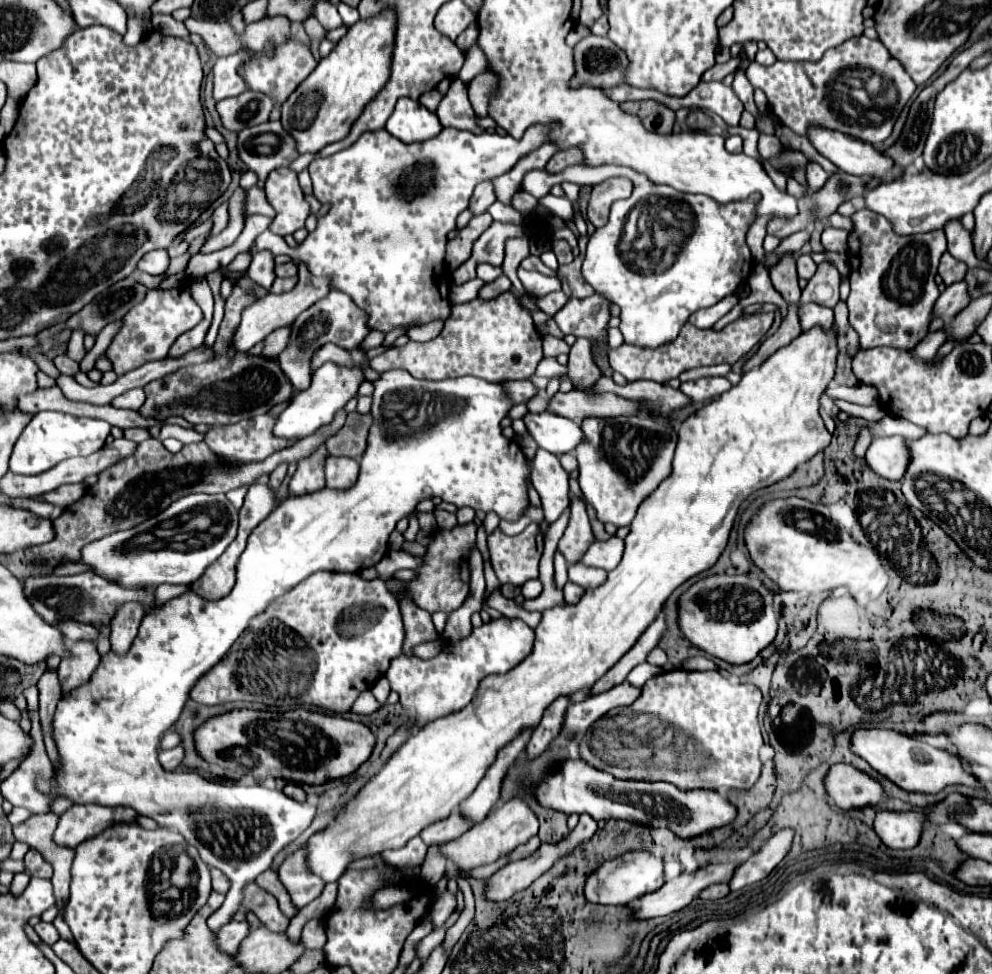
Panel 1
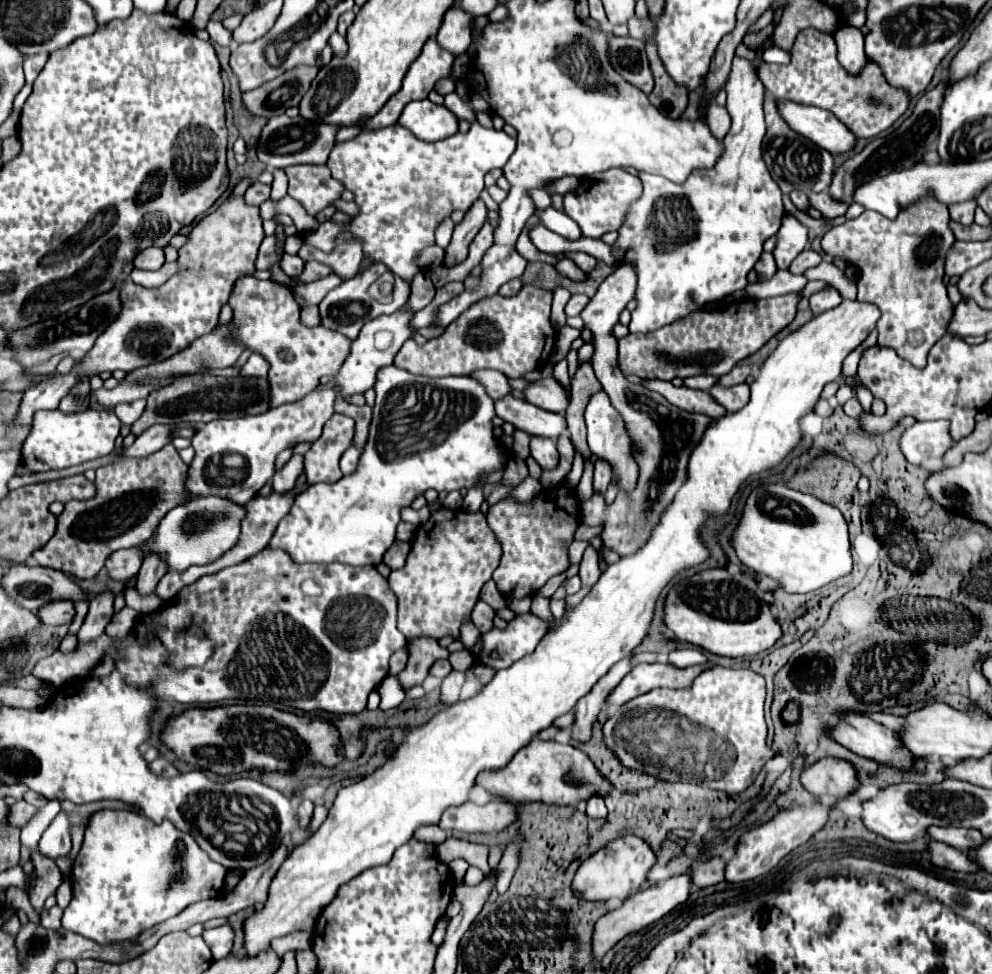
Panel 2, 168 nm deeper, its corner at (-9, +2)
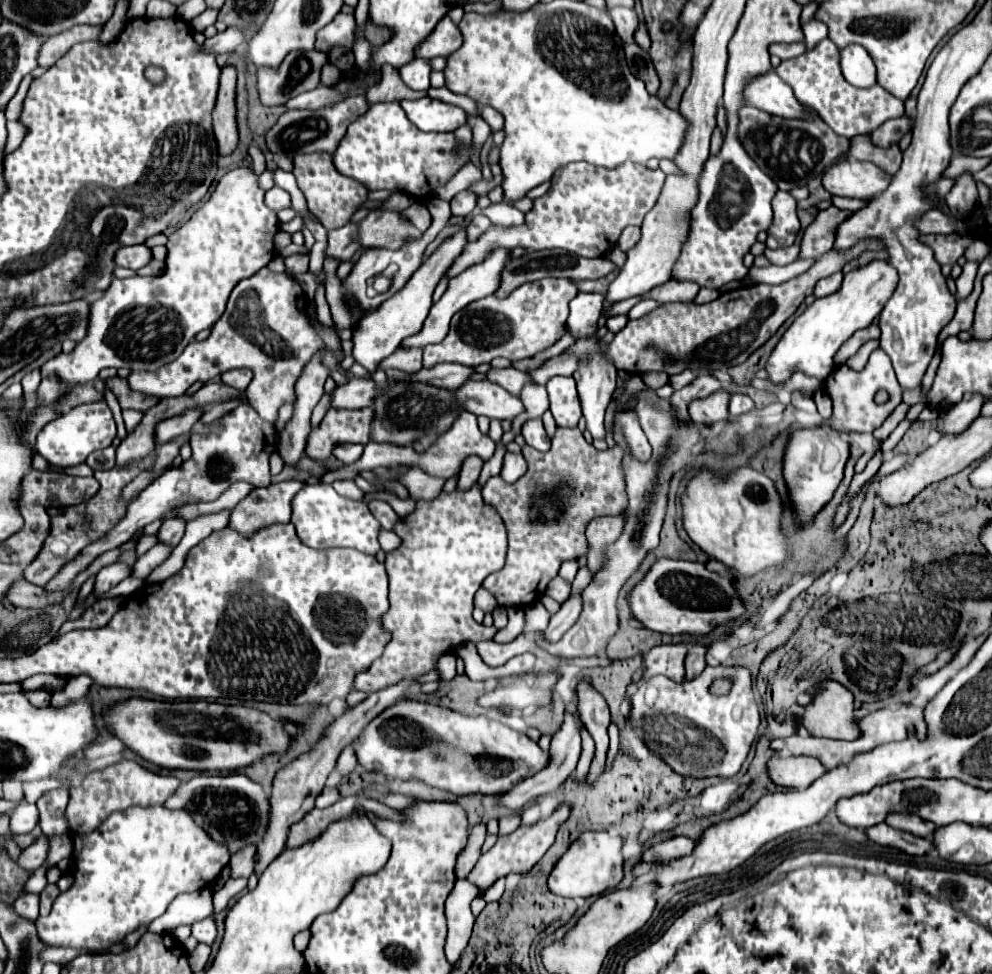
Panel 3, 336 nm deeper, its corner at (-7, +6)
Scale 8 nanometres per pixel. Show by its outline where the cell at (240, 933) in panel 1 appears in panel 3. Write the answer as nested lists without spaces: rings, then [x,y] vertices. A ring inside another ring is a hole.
[[[207,917],[207,919],[203,919],[203,921],[193,923],[193,925],[191,925],[191,935],[193,935],[197,941],[201,941],[201,943],[211,945],[211,943],[215,941],[215,937],[217,937],[217,927],[215,927],[213,917]]]

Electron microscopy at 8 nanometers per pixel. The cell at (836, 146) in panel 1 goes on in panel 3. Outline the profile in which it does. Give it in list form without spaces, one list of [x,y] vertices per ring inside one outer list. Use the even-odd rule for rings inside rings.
[[[773,71],[747,81],[745,103],[777,117],[805,117],[805,107],[795,99],[789,85],[785,85]]]

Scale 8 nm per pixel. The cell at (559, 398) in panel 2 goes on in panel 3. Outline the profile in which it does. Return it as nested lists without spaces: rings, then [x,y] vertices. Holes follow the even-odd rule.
[[[507,367],[507,369],[489,369],[485,373],[485,377],[501,387],[505,387],[509,393],[513,395],[519,395],[521,393],[521,387],[531,381],[523,371],[517,371],[513,367]]]

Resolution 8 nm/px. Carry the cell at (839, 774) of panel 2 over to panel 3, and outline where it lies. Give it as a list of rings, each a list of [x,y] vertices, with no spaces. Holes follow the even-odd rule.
[[[773,755],[767,761],[767,775],[779,787],[805,789],[817,777],[825,773],[825,767],[815,757],[779,757]]]

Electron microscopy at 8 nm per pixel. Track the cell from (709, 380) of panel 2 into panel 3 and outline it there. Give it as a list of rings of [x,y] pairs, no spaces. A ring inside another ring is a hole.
[[[685,369],[685,371],[681,371],[681,373],[673,375],[673,377],[669,377],[669,385],[671,385],[673,389],[681,389],[681,387],[689,385],[693,379],[695,379],[695,373],[689,371],[689,369]]]

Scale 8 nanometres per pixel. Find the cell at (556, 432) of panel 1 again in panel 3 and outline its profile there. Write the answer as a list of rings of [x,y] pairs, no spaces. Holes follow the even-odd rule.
[[[465,381],[461,389],[455,389],[457,397],[465,405],[465,411],[473,415],[485,415],[489,419],[513,419],[523,411],[519,397],[507,393],[503,387],[489,381]]]

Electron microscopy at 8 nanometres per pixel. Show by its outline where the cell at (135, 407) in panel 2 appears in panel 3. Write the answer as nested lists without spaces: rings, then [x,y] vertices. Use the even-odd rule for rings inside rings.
[[[127,409],[127,411],[123,411],[123,421],[125,421],[125,429],[127,431],[133,431],[139,423],[141,423],[141,417],[143,417],[143,413],[139,413],[139,411],[133,411],[133,409]]]

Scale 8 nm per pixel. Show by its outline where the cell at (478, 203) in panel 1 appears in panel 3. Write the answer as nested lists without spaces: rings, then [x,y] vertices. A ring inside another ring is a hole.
[[[463,229],[457,231],[455,235],[451,235],[447,241],[443,241],[431,253],[431,257],[421,265],[421,269],[417,269],[417,273],[413,273],[413,277],[407,281],[407,285],[399,293],[395,293],[381,307],[377,307],[369,315],[365,315],[361,321],[357,321],[357,325],[353,327],[353,331],[355,331],[355,335],[353,335],[353,345],[355,345],[353,357],[357,363],[361,363],[367,371],[375,371],[379,361],[389,357],[405,337],[411,337],[417,331],[421,331],[421,325],[423,325],[423,321],[429,313],[429,307],[431,307],[433,291],[435,291],[437,283],[441,281],[443,273],[455,261],[455,257],[463,251],[465,243],[467,243],[467,239],[465,239]]]

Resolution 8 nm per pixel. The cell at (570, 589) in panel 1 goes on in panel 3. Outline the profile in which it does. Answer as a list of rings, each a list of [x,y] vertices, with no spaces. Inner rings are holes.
[[[555,577],[549,585],[547,585],[547,591],[545,591],[549,597],[553,597],[557,603],[565,603],[569,599],[569,593],[571,593],[571,585],[567,581],[563,581],[561,577]]]

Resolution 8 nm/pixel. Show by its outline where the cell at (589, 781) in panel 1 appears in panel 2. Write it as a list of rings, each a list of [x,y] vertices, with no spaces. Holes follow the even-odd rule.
[[[535,739],[509,761],[507,767],[497,771],[483,771],[477,779],[495,797],[503,797],[515,803],[541,801],[547,805],[575,805],[579,801],[589,801],[593,795],[607,797],[613,789],[611,781],[595,767],[595,763],[579,749],[571,745],[559,745],[555,741]],[[537,777],[539,783],[533,785],[531,779]]]

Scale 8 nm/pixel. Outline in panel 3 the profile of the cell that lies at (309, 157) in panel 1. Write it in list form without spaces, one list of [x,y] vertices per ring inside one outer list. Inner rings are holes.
[[[383,65],[383,79],[377,87],[371,87],[367,91],[367,99],[371,103],[381,103],[381,101],[403,101],[403,99],[419,99],[427,96],[427,91],[414,91],[409,89],[405,83],[401,83],[401,75],[397,67]]]

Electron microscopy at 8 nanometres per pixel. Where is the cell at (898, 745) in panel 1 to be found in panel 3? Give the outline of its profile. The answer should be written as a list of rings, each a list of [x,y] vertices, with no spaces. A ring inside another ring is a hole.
[[[821,681],[811,703],[801,713],[801,723],[813,737],[857,739],[853,695],[837,681]]]

